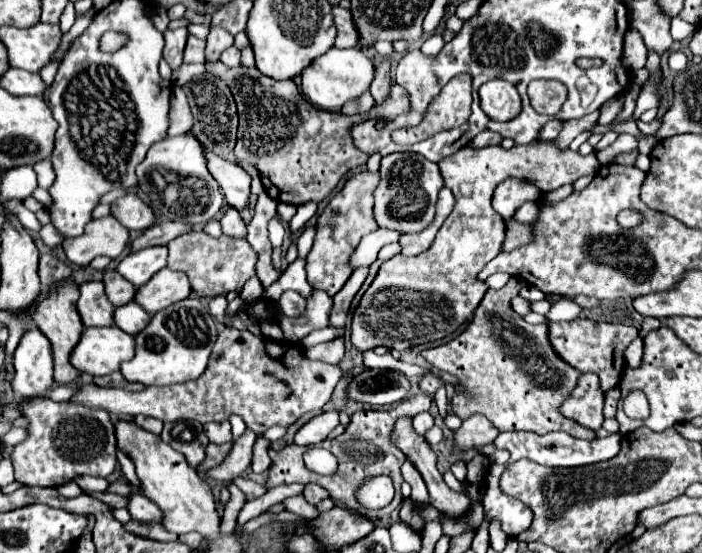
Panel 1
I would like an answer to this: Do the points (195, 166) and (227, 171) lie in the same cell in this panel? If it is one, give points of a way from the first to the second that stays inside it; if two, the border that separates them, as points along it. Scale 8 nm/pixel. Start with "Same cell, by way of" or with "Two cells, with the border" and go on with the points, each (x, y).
Two cells, with the border (201, 144), (205, 155), (206, 167), (208, 168), (209, 174), (212, 177), (214, 177), (214, 179), (218, 182), (221, 192), (223, 193), (224, 199)

